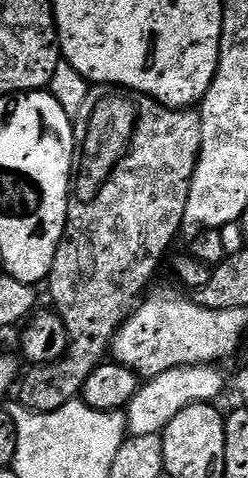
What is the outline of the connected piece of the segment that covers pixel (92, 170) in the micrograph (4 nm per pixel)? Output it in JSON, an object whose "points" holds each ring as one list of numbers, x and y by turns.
{"points":[[97,84,90,89,83,108,75,115,75,138,79,143,80,161,75,166,75,177,71,182,65,231,61,237,61,243,47,279,47,287,49,286,49,294,55,301,77,302,77,310,81,313,81,323,78,324,77,330,75,326,75,332,70,333,69,351,65,353,63,358,60,358,58,362,52,362,50,366,33,366,29,368,26,374,24,371,23,377,19,382,19,390,21,386,20,405,34,414,55,412,69,402,78,401,83,384,87,384,91,372,95,372,102,362,106,361,113,344,113,337,117,335,117,329,137,309,143,298,141,293,152,284,153,277,156,276,157,269,161,266,161,261,168,256,169,249,172,248,173,241,177,238,177,233,182,233,185,224,185,209,191,192,191,180,193,179,195,164,199,160,199,152,203,144,203,124,201,123,201,115,196,109,165,106,161,102,156,102,149,94,140,94,138,90,126,90,123,86]]}

